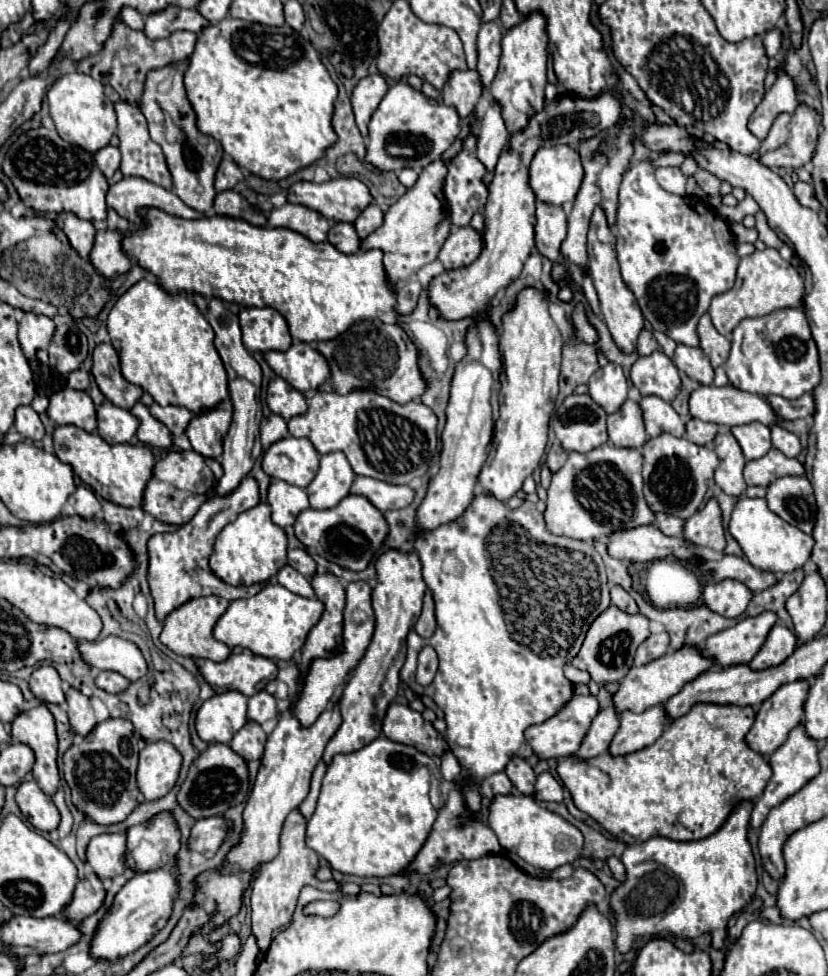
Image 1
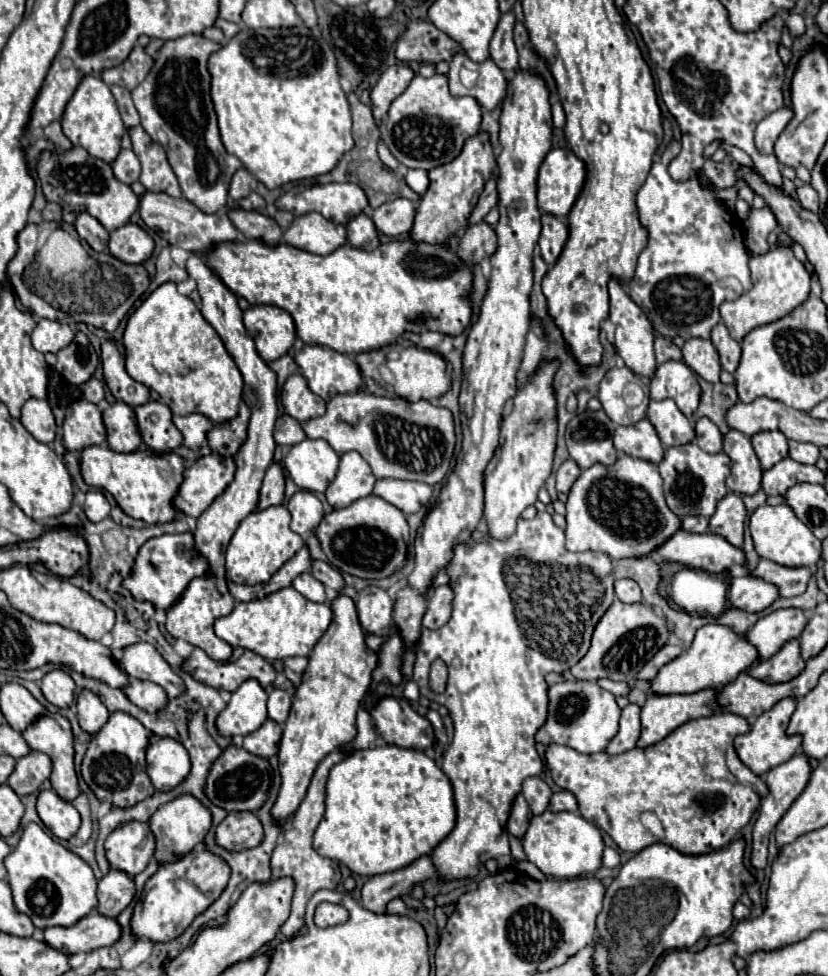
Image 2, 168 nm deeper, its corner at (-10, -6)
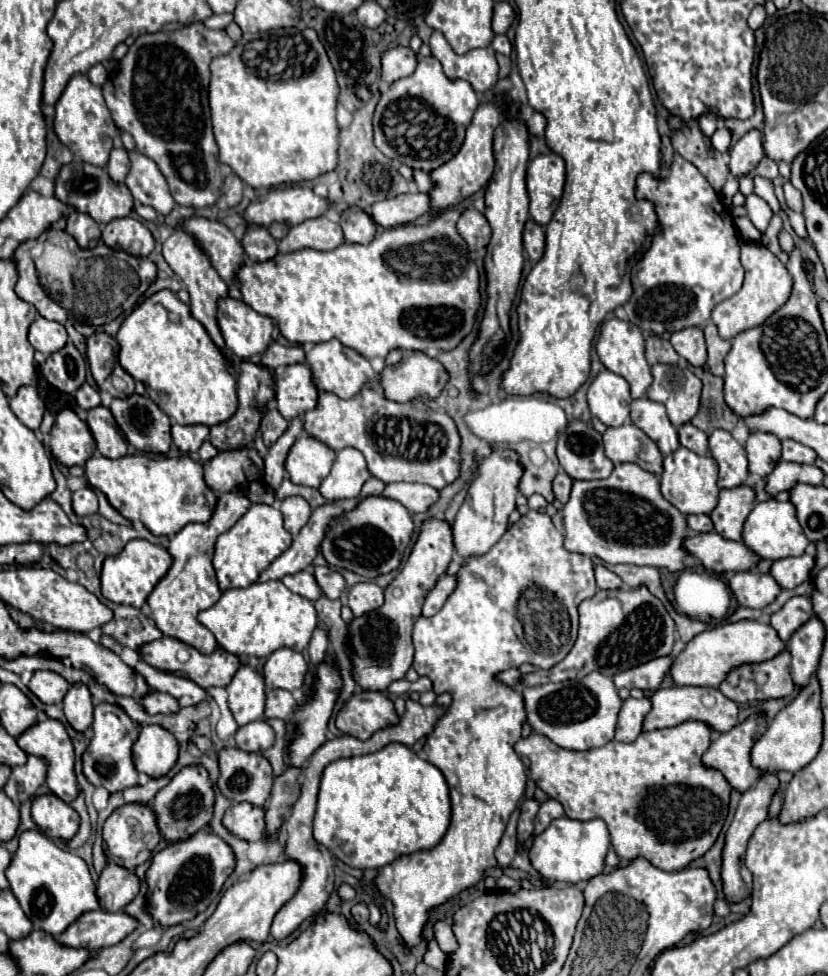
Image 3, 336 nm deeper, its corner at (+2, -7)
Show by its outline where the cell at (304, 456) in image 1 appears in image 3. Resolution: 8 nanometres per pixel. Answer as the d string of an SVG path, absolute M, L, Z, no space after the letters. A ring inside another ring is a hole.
M302 434L294 442L286 458L286 470L294 484L318 488L320 482L328 476L334 464L334 458L336 458L336 452L328 444L308 434Z

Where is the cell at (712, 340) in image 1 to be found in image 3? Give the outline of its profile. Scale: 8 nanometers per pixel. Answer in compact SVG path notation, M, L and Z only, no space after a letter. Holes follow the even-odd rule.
M712 322L704 326L704 336L706 336L706 348L708 348L708 368L714 376L724 374L724 358L730 350L730 342L718 336L718 330Z

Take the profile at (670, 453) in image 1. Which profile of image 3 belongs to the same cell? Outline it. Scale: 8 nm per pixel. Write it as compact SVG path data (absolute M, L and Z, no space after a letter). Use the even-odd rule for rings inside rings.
M686 448L664 456L664 474L660 478L664 498L674 504L682 514L710 514L718 504L718 464L712 456L696 456Z

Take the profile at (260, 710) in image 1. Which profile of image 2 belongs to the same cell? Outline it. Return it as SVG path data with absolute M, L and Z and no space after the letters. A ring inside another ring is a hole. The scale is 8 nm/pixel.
M274 687L268 695L268 717L278 725L282 725L288 719L290 705L292 705L292 695L288 691Z

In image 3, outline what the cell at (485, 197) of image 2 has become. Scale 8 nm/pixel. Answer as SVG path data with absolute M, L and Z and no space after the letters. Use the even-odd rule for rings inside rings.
M446 210L424 226L404 224L386 228L370 244L344 242L330 252L304 248L292 254L278 254L262 264L248 260L238 270L242 298L256 312L276 320L284 338L294 344L320 344L336 338L368 360L376 356L386 358L394 348L408 352L424 352L428 348L450 352L472 332L482 302L480 272L470 258L464 238L456 230L458 218L458 210Z

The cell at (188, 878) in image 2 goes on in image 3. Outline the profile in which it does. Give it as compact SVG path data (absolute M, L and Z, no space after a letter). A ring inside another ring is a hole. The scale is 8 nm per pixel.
M202 828L200 832L178 840L158 854L154 854L150 870L146 872L148 884L154 884L148 908L160 926L176 926L192 920L198 912L204 912L214 898L218 898L224 882L236 868L234 850L212 830Z

